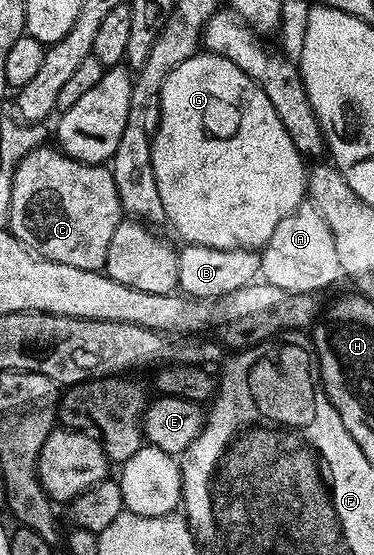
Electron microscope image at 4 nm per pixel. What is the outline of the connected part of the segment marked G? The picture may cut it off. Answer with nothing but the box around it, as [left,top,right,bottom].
[151,52,307,251]

